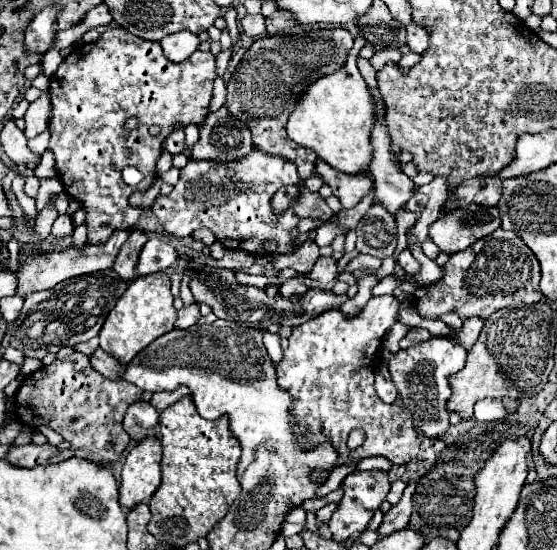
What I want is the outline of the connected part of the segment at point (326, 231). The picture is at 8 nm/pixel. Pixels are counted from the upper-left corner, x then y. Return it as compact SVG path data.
M324 224L320 228L316 228L316 244L319 247L330 245L336 234L344 234L344 232L346 230L336 224Z

